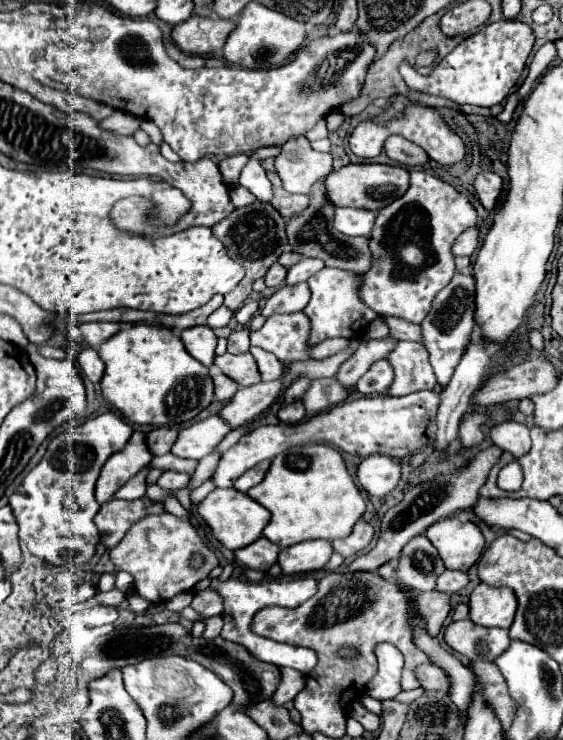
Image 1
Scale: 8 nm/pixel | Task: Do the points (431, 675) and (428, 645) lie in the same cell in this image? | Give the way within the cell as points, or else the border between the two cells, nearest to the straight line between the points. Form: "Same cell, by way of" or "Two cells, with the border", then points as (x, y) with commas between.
Two cells, with the border (431, 662), (446, 672), (451, 684), (449, 692)

